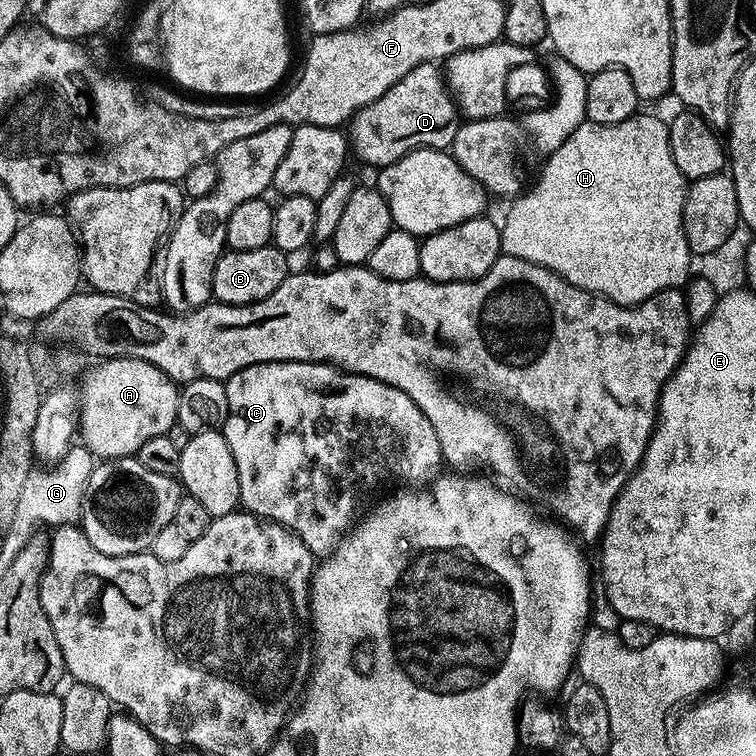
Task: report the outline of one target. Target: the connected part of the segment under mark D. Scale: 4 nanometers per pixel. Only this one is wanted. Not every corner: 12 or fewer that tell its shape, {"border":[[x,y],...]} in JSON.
{"border":[[419,64],[350,121],[368,164],[451,149],[458,109]]}

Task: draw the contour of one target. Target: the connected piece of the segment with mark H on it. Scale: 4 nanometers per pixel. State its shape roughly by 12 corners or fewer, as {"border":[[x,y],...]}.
{"border":[[585,122],[503,255],[613,300],[686,284],[669,125]]}

